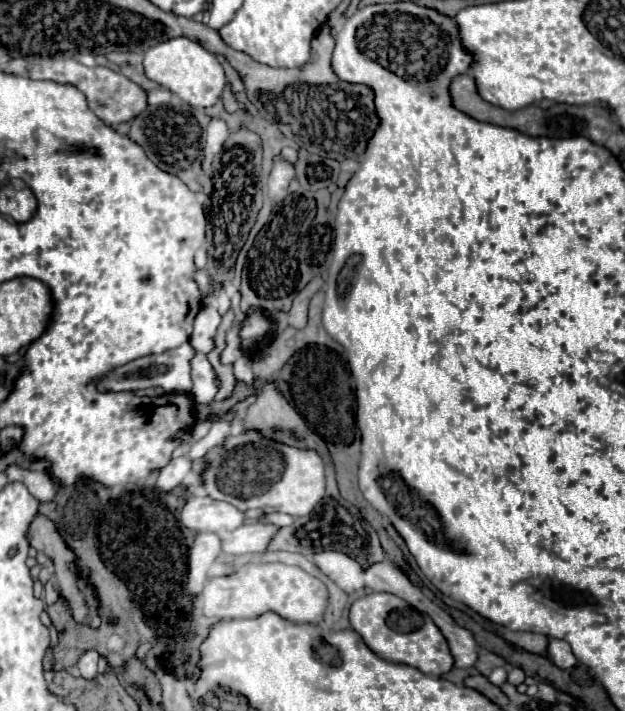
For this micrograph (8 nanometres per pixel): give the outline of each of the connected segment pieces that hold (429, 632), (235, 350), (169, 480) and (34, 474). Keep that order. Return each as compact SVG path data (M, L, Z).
M371 593L353 601L349 609L349 623L353 631L363 637L365 645L385 661L411 665L421 673L435 677L447 673L453 667L453 657L449 653L447 641L435 627L435 623L427 615L421 615L417 609L407 605L407 601L397 595Z
M241 323L235 325L235 327L231 327L231 329L227 331L227 335L225 335L225 349L223 349L221 357L219 357L223 365L235 363L235 361L237 361L239 357L243 357L243 353L245 353L245 351L239 349L239 327L241 327Z
M181 455L181 457L175 457L171 459L159 473L159 479L157 479L157 489L161 491L173 491L177 485L181 485L187 477L187 473L191 471L191 459L187 455Z
M9 465L5 469L5 475L11 481L21 481L23 485L27 485L27 489L37 501L53 501L55 497L55 487L47 471L29 471L19 465Z

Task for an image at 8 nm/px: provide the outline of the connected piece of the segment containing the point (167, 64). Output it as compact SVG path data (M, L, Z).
M173 37L151 47L145 53L143 67L149 79L161 83L169 91L177 93L185 103L195 107L211 107L225 87L225 71L217 57L187 37Z

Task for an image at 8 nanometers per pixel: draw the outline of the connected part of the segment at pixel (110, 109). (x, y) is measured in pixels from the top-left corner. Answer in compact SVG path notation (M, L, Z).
M67 59L67 61L47 61L43 65L31 65L27 75L31 79L49 79L57 83L75 85L85 95L85 99L89 99L89 109L109 127L125 123L125 121L133 121L147 107L145 89L133 83L131 79L127 79L123 73L113 71L109 67L101 67L101 65L87 67L75 59Z

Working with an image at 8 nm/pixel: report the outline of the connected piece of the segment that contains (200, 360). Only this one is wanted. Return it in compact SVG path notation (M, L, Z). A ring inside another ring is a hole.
M195 351L195 355L191 357L191 381L195 403L211 403L219 389L219 383L215 379L215 371L209 365L207 357L199 351Z

